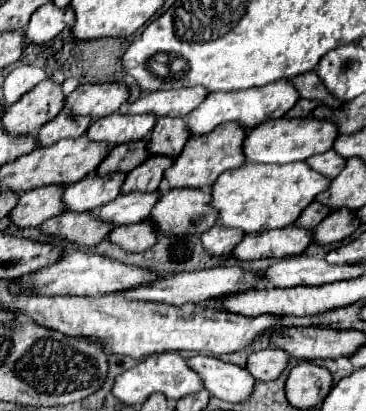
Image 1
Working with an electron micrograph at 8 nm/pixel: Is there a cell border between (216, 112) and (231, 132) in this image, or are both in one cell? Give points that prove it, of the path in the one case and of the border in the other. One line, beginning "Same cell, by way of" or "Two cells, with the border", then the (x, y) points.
Two cells, with the border (192, 135), (202, 136), (203, 134), (209, 134), (209, 132), (218, 128), (221, 124), (227, 122), (238, 122), (247, 130)

